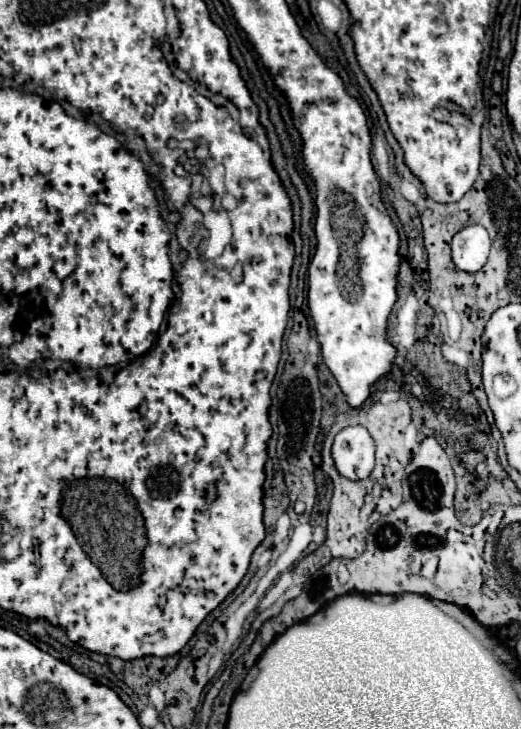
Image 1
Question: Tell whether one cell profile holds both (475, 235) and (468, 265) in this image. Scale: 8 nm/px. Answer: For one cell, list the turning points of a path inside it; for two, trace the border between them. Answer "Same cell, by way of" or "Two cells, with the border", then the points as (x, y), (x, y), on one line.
Same cell, by way of (474, 250)

